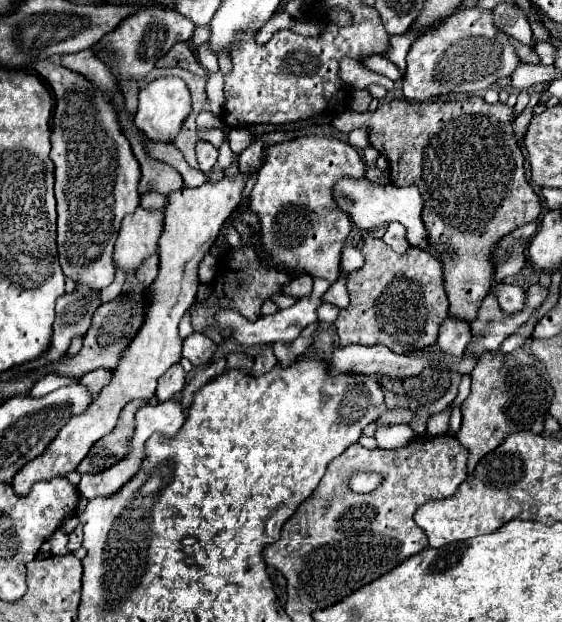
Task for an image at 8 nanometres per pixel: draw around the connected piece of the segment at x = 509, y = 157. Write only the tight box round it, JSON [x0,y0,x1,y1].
[336,95,540,323]

